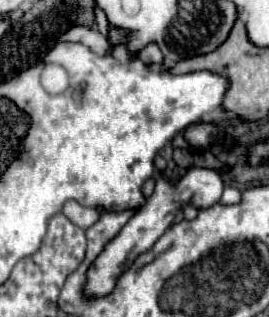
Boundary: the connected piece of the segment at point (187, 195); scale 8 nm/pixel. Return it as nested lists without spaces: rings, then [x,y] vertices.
[[[189,168],[189,172],[181,178],[181,182],[177,186],[165,184],[165,178],[157,172],[155,174],[155,192],[151,194],[151,198],[147,198],[147,202],[141,206],[141,210],[127,222],[127,226],[115,236],[115,240],[111,240],[107,244],[107,248],[101,252],[101,256],[95,260],[95,264],[89,268],[87,292],[93,296],[109,294],[115,286],[117,276],[131,266],[135,256],[139,256],[141,252],[147,252],[157,242],[157,238],[171,226],[171,220],[175,218],[175,212],[181,206],[185,206],[189,202],[195,208],[213,206],[215,202],[219,202],[221,192],[223,192],[221,174],[213,174],[213,170],[209,170],[209,168]]]

